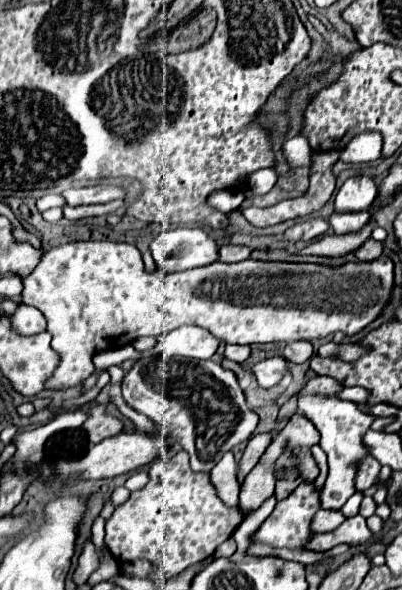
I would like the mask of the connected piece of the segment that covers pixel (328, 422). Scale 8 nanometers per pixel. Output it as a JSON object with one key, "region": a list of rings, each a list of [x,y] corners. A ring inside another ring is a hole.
{"region":[[[313,377],[305,383],[299,397],[299,413],[317,427],[321,437],[319,447],[327,453],[329,459],[331,473],[327,475],[327,481],[321,489],[321,509],[331,509],[331,511],[341,509],[347,503],[347,499],[355,493],[353,487],[355,461],[369,453],[361,443],[361,437],[375,421],[375,415],[363,413],[361,405],[335,397],[337,391],[341,391],[341,385],[337,385],[337,381],[333,381],[331,377]]]}

